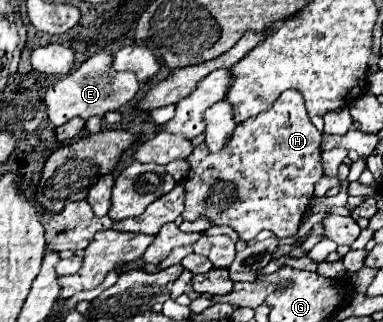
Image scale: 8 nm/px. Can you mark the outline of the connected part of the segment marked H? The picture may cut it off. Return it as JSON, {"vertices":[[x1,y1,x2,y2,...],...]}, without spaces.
{"vertices":[[286,90,268,112,238,124,232,138,220,152,210,152,206,144,194,148,194,152,188,156,190,172,184,180,186,208,182,218,196,220,198,216,206,216,216,226,234,228,246,242,254,240,262,230,270,230,278,238,294,236,310,204,310,198,314,196,314,184,324,176,320,162,320,142,322,134,308,118,302,94,296,90]]}

